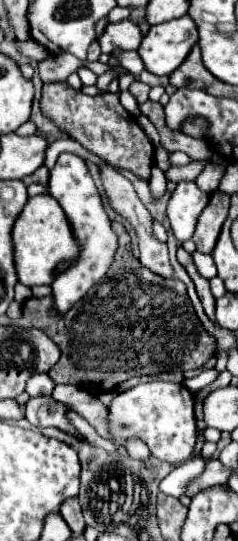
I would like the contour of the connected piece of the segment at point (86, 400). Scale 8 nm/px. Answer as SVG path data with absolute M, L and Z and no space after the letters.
M68 384L56 385L52 397L63 402L82 415L96 432L106 440L112 441L107 425L108 410L97 396L89 394L87 390Z

